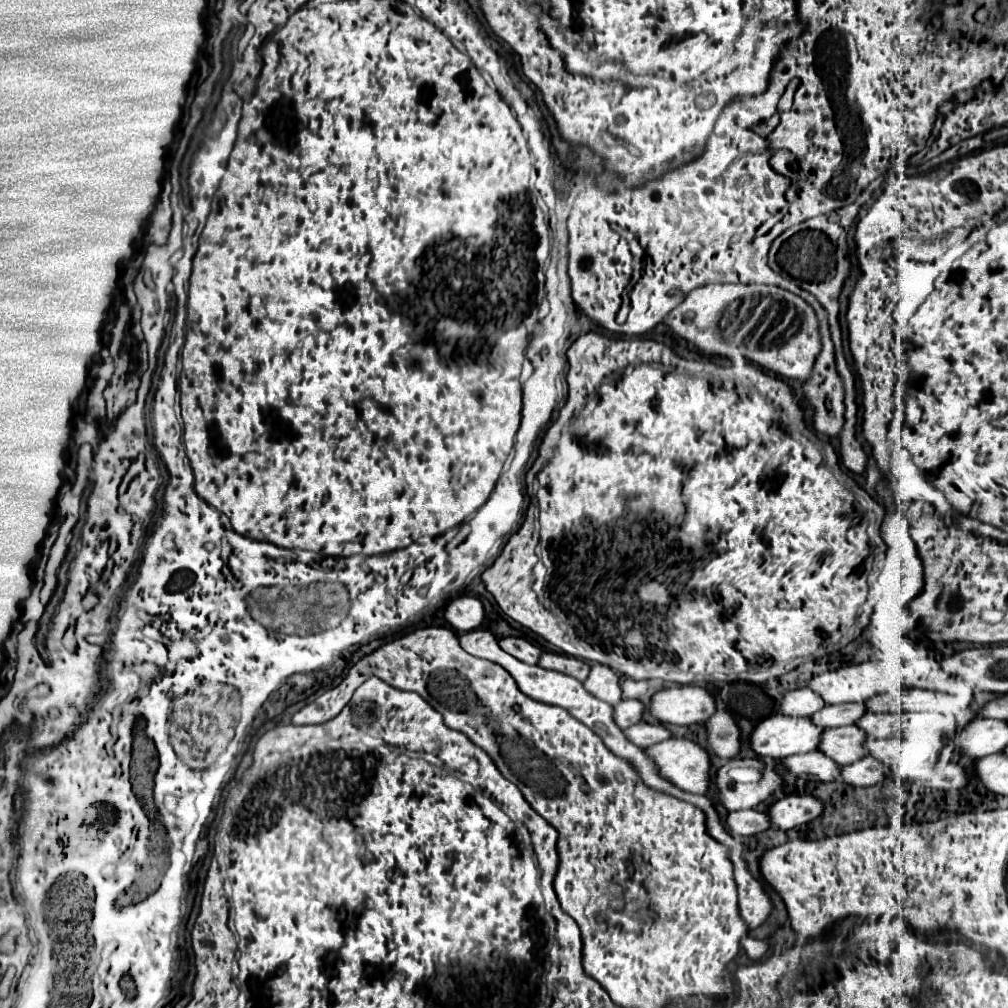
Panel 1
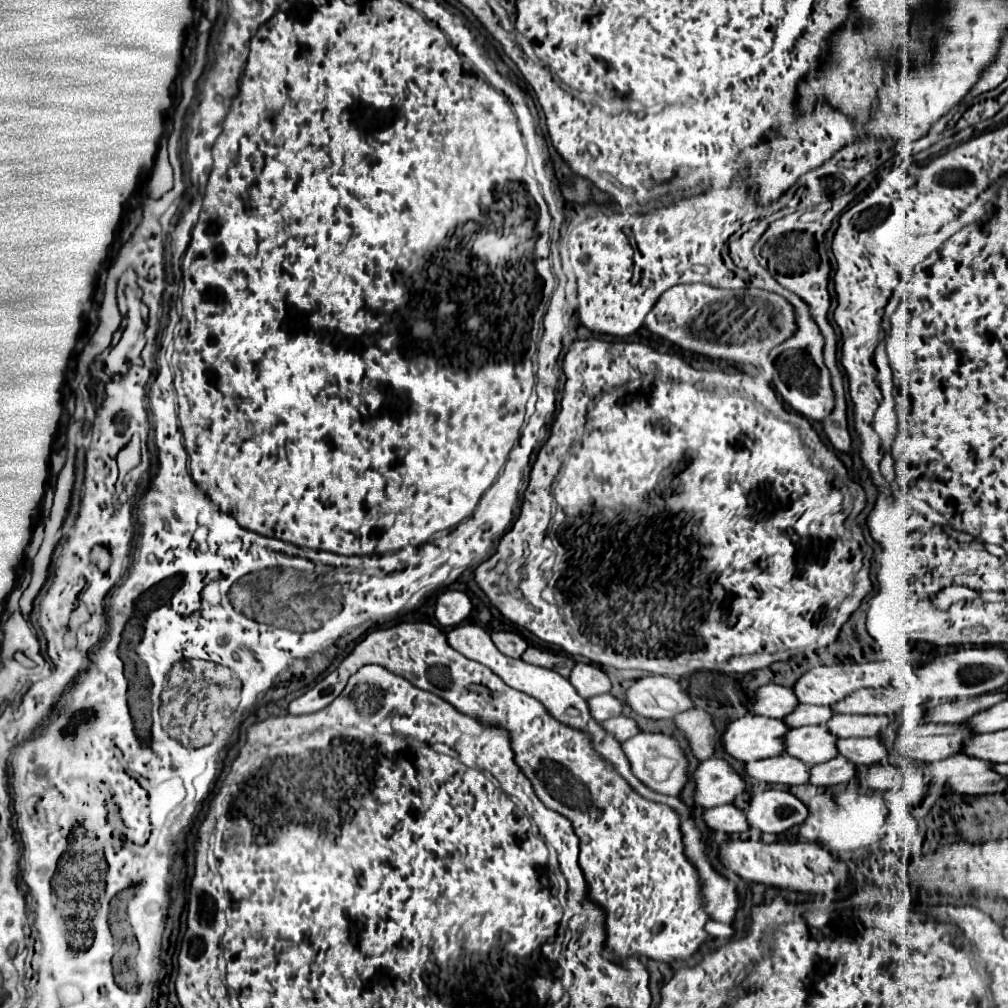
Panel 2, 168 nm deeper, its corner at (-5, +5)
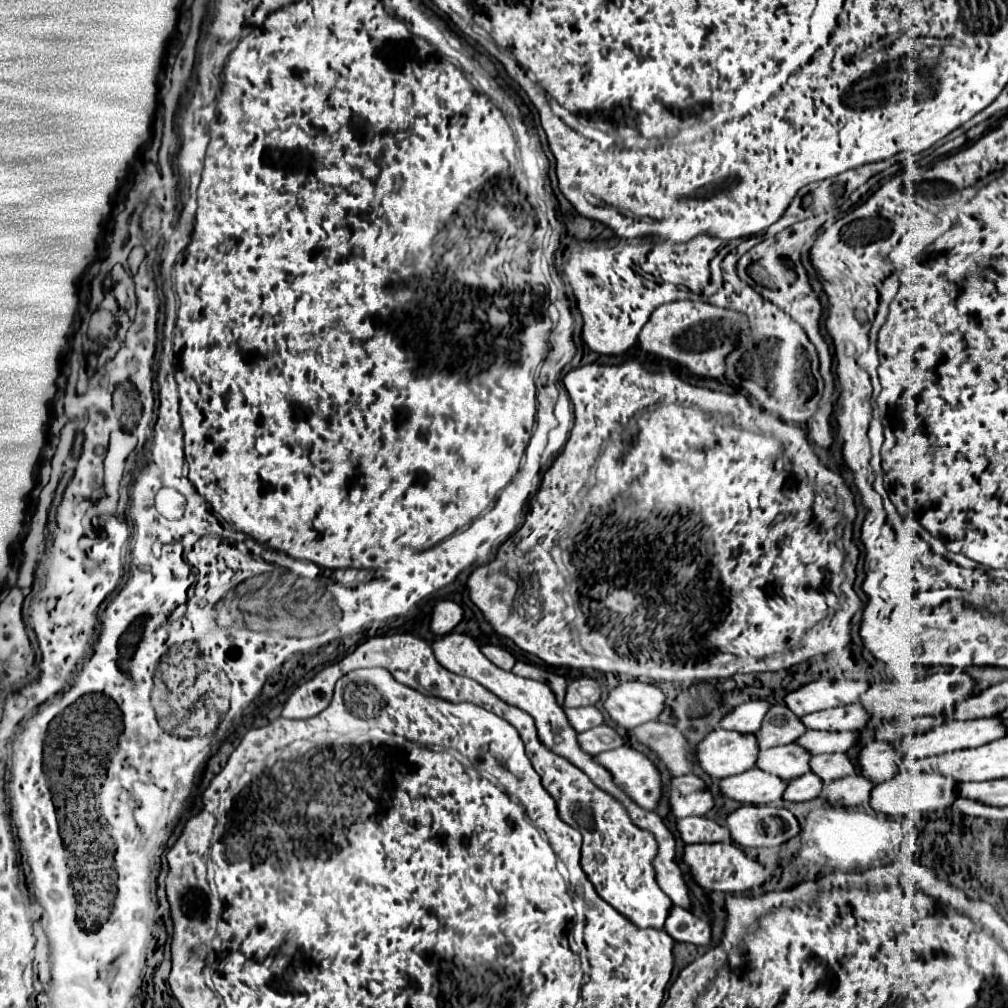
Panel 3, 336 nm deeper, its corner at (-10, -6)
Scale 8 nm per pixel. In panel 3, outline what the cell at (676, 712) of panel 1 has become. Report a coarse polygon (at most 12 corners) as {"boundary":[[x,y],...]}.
{"boundary":[[629,680],[607,694],[603,706],[623,728],[655,720],[663,692]]}

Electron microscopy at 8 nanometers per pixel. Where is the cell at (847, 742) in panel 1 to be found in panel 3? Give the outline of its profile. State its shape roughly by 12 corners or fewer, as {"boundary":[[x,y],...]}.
{"boundary":[[797,744],[761,750],[757,768],[781,780],[809,772],[811,754]]}

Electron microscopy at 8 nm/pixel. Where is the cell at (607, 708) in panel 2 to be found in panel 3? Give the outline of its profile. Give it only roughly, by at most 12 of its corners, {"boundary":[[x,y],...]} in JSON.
{"boundary":[[595,706],[563,708],[573,730],[585,732],[603,724]]}

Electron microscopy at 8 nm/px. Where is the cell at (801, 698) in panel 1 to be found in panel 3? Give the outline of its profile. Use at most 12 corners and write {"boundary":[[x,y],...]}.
{"boundary":[[761,700],[733,708],[717,728],[757,732],[769,706]]}

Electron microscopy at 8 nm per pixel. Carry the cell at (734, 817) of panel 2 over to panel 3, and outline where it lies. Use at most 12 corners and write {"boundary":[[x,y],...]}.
{"boundary":[[709,818],[677,820],[685,844],[731,840],[725,826]]}

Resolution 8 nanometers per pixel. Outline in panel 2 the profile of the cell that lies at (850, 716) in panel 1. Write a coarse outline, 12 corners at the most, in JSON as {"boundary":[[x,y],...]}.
{"boundary":[[798,705],[784,717],[790,727],[820,725],[832,719],[832,707]]}

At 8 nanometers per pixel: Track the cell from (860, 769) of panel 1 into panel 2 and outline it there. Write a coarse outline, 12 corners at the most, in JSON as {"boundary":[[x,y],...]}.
{"boundary":[[830,759],[812,767],[808,783],[836,785],[856,779],[858,765]]}

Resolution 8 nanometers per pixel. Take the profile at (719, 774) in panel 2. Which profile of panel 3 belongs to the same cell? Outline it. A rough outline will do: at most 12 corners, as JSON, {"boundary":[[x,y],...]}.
{"boundary":[[693,774],[671,778],[675,818],[705,816],[713,796]]}

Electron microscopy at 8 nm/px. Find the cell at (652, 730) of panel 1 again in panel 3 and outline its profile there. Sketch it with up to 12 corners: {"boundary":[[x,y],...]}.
{"boundary":[[605,724],[577,734],[591,756],[623,746],[623,738]]}

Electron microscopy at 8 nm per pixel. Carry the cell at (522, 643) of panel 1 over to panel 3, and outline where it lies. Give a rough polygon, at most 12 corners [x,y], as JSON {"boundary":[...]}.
{"boundary":[[481,646],[481,652],[501,670],[511,670],[515,658],[501,646]]}

